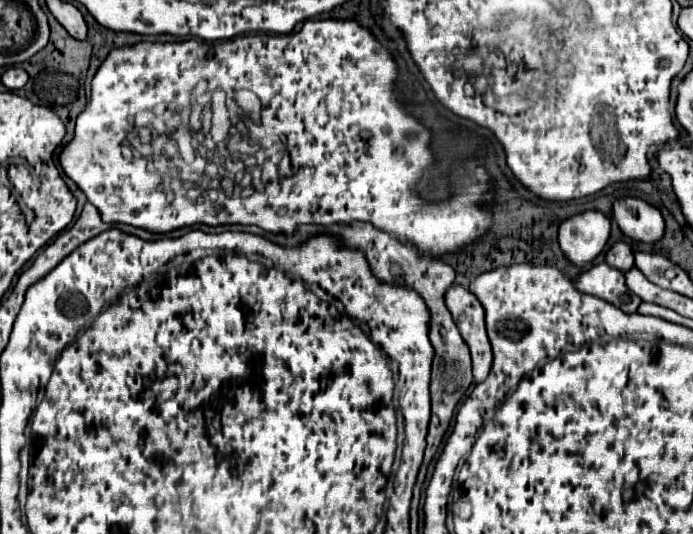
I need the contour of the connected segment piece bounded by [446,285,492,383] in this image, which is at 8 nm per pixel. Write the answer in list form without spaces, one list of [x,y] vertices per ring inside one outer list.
[[[452,285],[446,291],[446,305],[460,329],[462,339],[470,347],[474,382],[482,383],[492,369],[492,347],[486,335],[484,309],[480,301],[460,285]]]

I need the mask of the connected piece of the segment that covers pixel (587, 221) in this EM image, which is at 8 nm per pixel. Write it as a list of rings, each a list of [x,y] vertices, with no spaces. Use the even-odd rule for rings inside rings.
[[[586,211],[560,225],[558,243],[566,259],[576,267],[592,263],[610,239],[610,219],[600,211]]]

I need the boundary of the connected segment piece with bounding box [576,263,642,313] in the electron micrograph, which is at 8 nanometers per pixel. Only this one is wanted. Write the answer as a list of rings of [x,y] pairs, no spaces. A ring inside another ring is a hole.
[[[600,263],[600,265],[592,265],[590,271],[582,273],[578,277],[576,283],[578,289],[582,289],[582,293],[588,295],[596,295],[612,305],[616,305],[618,309],[622,309],[624,313],[636,313],[638,305],[642,303],[638,295],[634,295],[624,281],[624,273]]]

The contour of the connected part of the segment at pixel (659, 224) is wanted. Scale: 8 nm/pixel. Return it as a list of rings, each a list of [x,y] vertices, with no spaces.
[[[626,197],[616,201],[614,219],[622,233],[638,243],[658,243],[664,237],[664,219],[660,211],[642,199]]]

